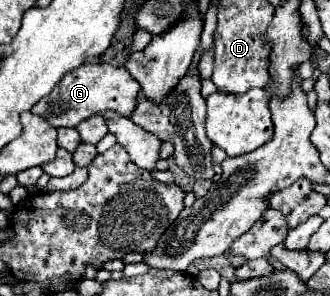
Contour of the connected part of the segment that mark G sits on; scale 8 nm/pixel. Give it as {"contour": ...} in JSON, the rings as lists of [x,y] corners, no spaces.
{"contour":[[[90,62],[68,72],[48,96],[44,96],[40,102],[34,104],[32,114],[42,116],[54,128],[60,126],[74,128],[78,122],[90,118],[92,114],[102,114],[106,110],[114,110],[122,116],[130,116],[136,106],[138,92],[140,92],[140,84],[128,74],[126,68],[116,68],[104,62]]]}

